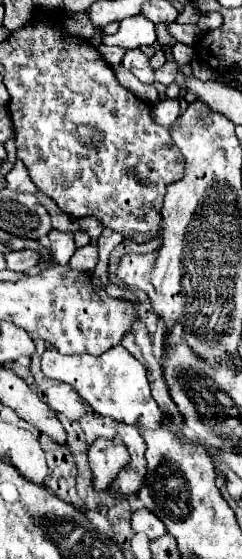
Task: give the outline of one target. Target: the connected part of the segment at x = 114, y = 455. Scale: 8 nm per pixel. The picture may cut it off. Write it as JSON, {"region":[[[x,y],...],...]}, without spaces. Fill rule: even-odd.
{"region":[[[96,440],[88,448],[88,462],[92,470],[92,486],[102,492],[112,486],[116,476],[128,466],[128,450],[116,440]]]}

